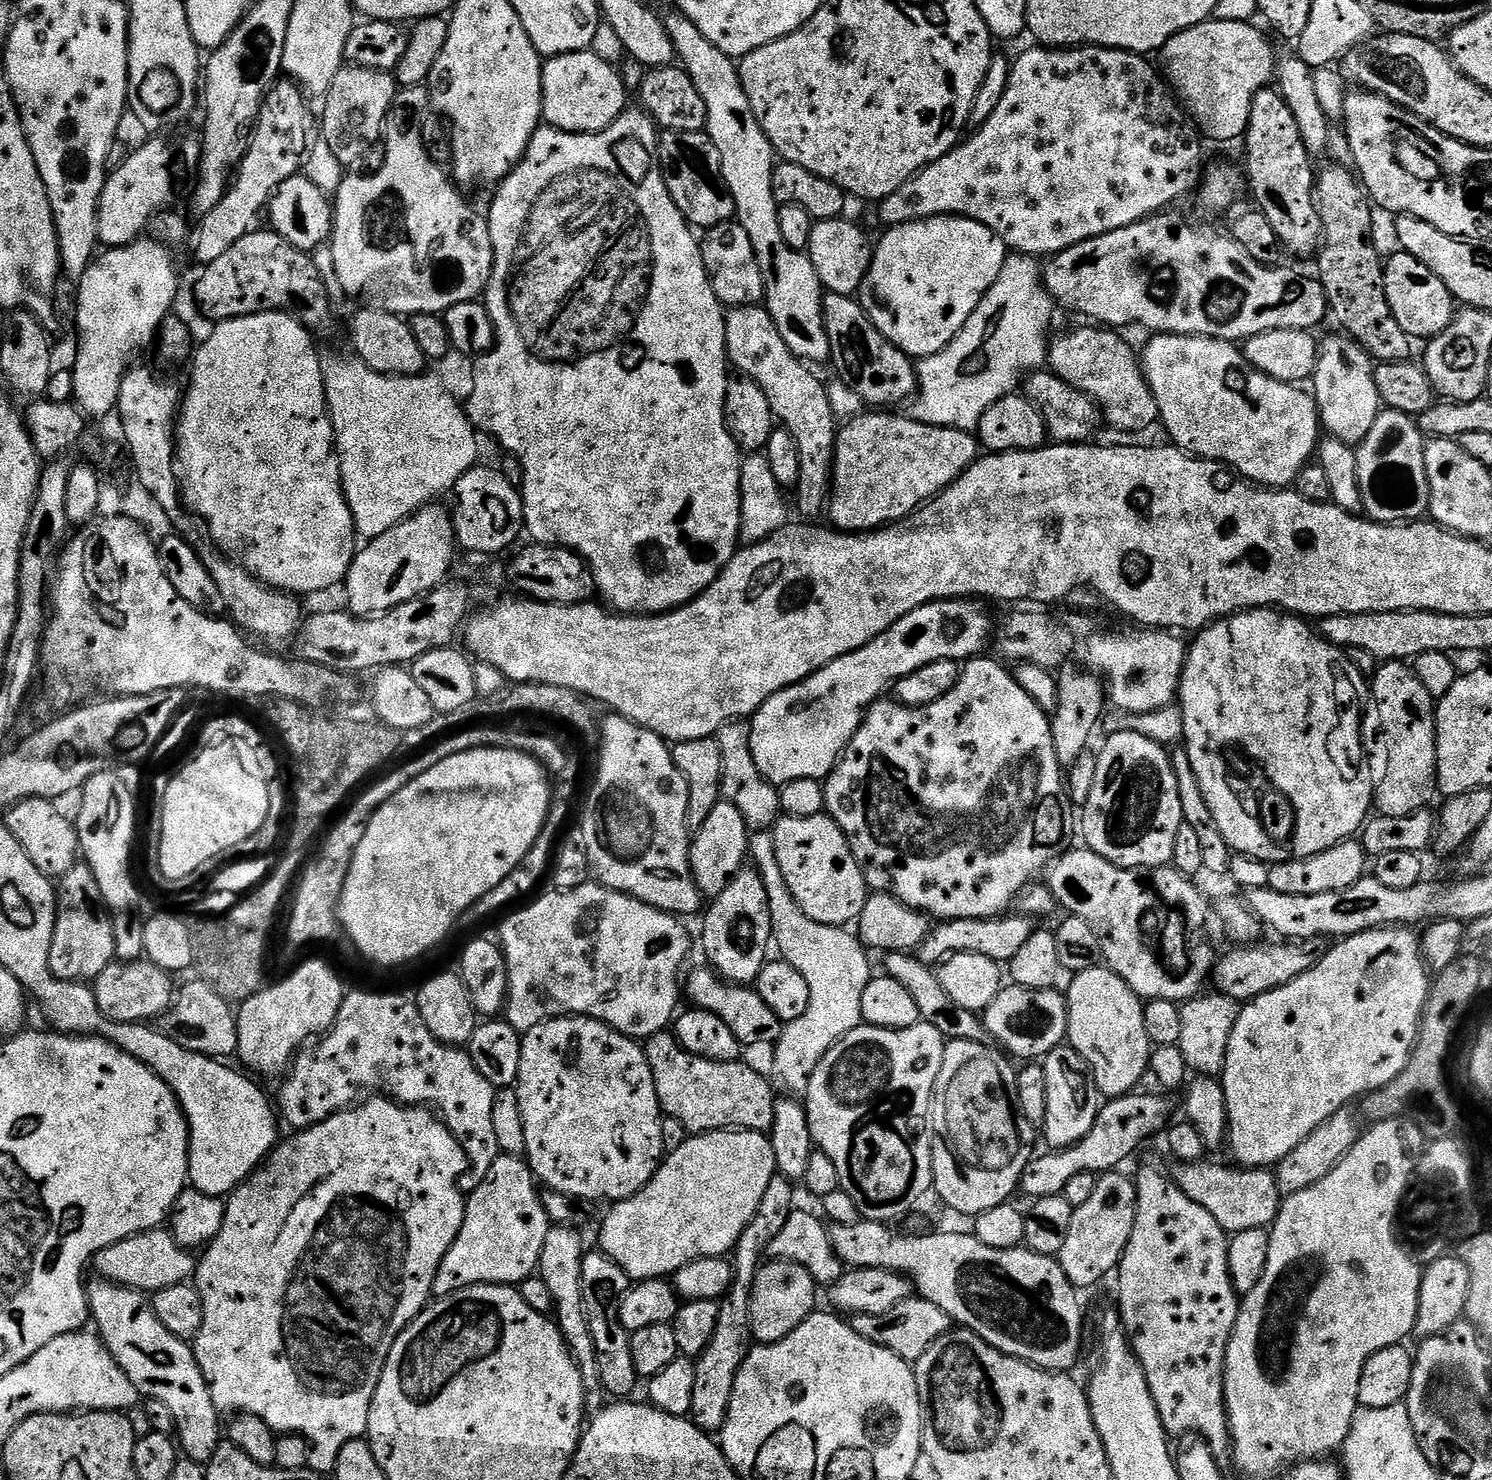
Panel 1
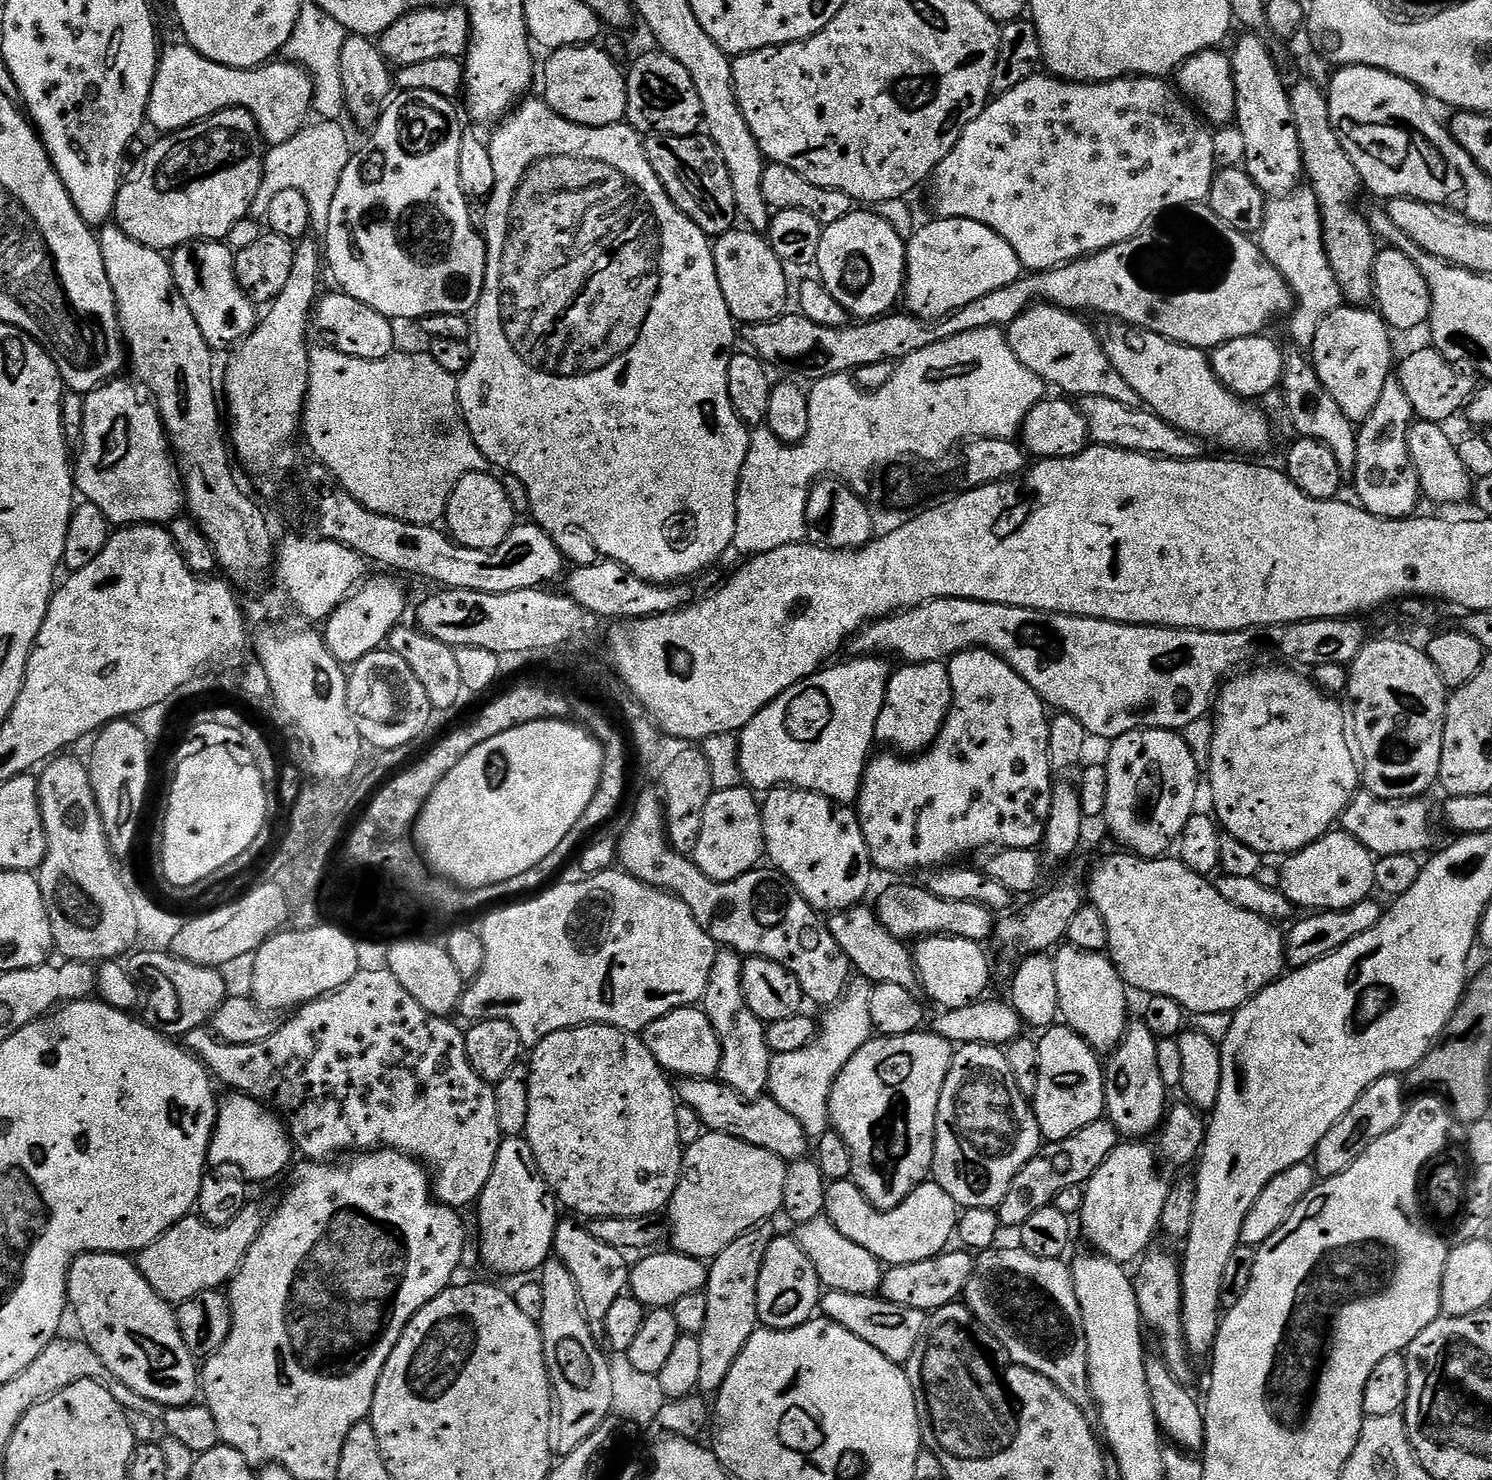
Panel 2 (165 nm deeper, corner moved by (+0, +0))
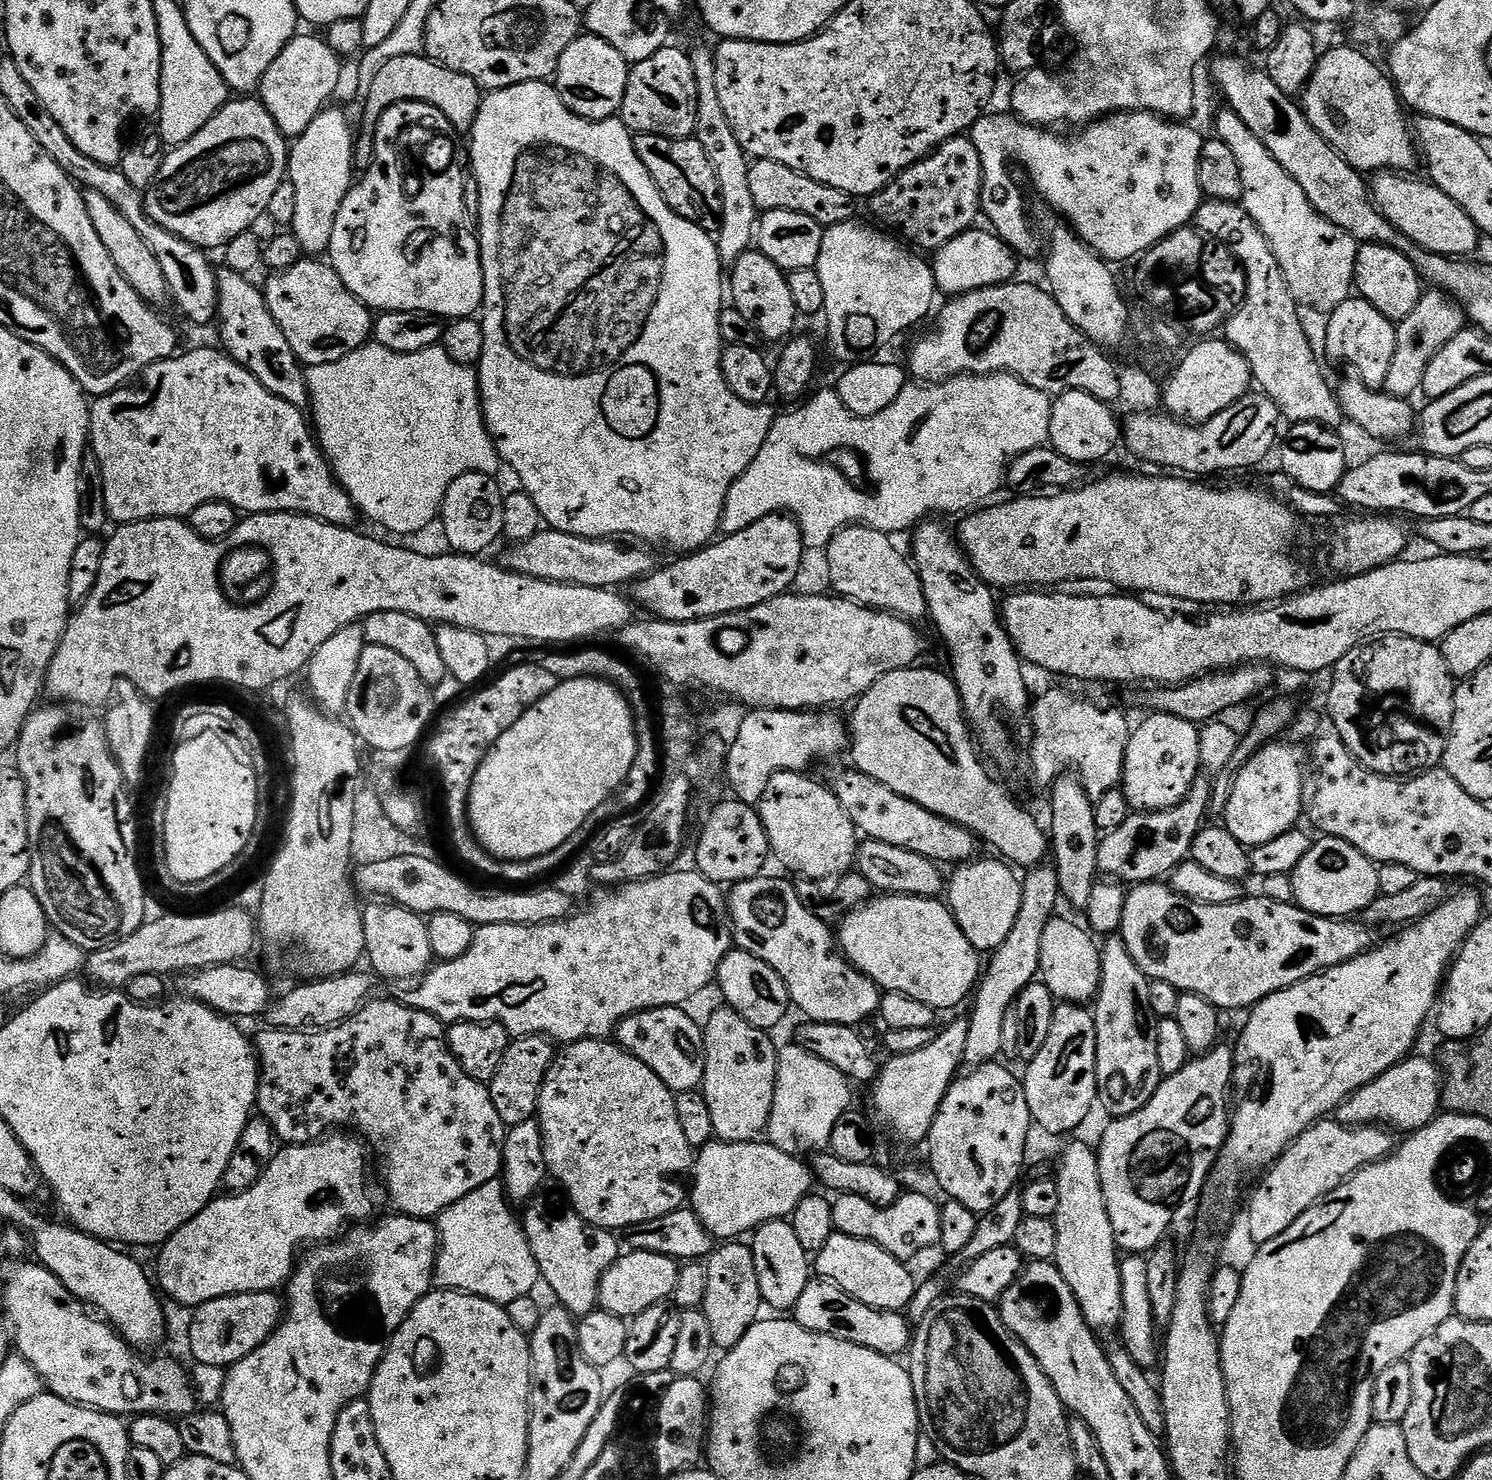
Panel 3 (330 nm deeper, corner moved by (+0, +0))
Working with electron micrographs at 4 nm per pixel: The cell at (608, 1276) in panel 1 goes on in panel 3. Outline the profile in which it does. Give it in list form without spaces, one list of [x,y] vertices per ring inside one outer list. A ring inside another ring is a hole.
[[[537,1194],[527,1201],[522,1225],[526,1238],[529,1240],[530,1250],[533,1251],[534,1260],[538,1264],[540,1276],[550,1282],[557,1295],[557,1305],[566,1309],[571,1316],[582,1317],[597,1311],[600,1302],[600,1283],[610,1270],[610,1266],[622,1254],[622,1244],[615,1240],[613,1233],[607,1228],[599,1228],[582,1219],[570,1206],[559,1208],[548,1200],[543,1200],[543,1195]]]

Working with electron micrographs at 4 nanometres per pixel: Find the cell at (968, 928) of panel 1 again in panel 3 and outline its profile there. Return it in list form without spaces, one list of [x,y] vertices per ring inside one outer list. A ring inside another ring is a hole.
[[[1201,774],[1193,782],[1192,789],[1189,790],[1186,799],[1181,804],[1177,804],[1176,807],[1168,808],[1164,812],[1136,812],[1135,814],[1129,814],[1126,822],[1122,826],[1118,826],[1118,830],[1107,833],[1099,841],[1097,852],[1099,871],[1104,876],[1105,874],[1108,875],[1105,877],[1116,882],[1123,882],[1128,886],[1150,884],[1173,873],[1180,864],[1189,859],[1194,838],[1201,828],[1205,827],[1206,820],[1204,820],[1204,815],[1209,815],[1210,812],[1212,785],[1213,781],[1207,775]]]

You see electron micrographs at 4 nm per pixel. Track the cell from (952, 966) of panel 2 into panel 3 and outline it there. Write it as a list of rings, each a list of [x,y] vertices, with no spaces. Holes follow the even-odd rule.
[[[877,895],[839,921],[838,947],[849,964],[865,972],[884,992],[918,998],[918,1002],[926,1002],[926,1006],[937,1010],[956,1008],[967,996],[969,999],[973,995],[982,976],[982,956],[972,944],[969,933],[960,929],[951,910],[940,902],[930,897]]]

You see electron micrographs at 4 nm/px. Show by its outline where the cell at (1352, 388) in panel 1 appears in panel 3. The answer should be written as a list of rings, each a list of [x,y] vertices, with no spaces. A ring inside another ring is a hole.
[[[1351,298],[1342,302],[1327,317],[1328,337],[1324,340],[1324,348],[1332,360],[1341,360],[1356,371],[1361,385],[1373,390],[1383,389],[1386,374],[1390,374],[1390,362],[1394,362],[1394,346],[1396,345],[1396,324],[1386,319],[1370,302],[1363,298]]]

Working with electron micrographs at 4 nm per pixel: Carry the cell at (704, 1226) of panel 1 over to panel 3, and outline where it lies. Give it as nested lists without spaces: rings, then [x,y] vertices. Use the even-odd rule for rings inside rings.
[[[713,1142],[707,1144],[705,1148],[699,1149],[698,1155],[694,1160],[694,1177],[696,1181],[693,1182],[692,1188],[690,1184],[690,1207],[693,1212],[698,1214],[698,1218],[702,1222],[702,1226],[706,1226],[706,1230],[720,1242],[732,1242],[737,1238],[747,1237],[749,1234],[756,1231],[761,1224],[770,1222],[771,1220],[782,1220],[791,1217],[793,1210],[798,1206],[798,1202],[802,1202],[802,1198],[810,1195],[814,1188],[814,1173],[807,1163],[804,1164],[799,1155],[783,1152],[778,1150],[775,1144],[767,1142],[753,1142],[750,1144],[726,1144],[723,1142]]]

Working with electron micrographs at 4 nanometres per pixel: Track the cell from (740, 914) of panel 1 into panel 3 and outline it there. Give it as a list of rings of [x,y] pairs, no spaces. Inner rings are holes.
[[[720,1006],[717,1012],[710,1013],[708,1021],[703,1021],[702,1027],[706,1058],[702,1091],[706,1106],[710,1106],[710,1119],[714,1122],[716,1131],[715,1139],[726,1144],[750,1144],[759,1141],[765,1135],[774,1106],[778,1044],[768,1037],[771,1035],[765,1029],[750,1026],[750,1022],[742,1018],[742,1014],[727,1006]]]

